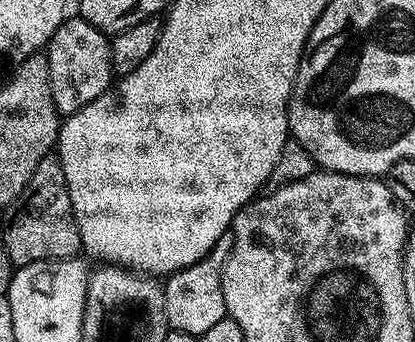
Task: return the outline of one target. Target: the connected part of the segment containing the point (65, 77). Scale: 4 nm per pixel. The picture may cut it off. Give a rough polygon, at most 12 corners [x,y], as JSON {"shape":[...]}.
{"shape":[[66,17],[47,47],[51,96],[68,116],[115,78],[110,39]]}

